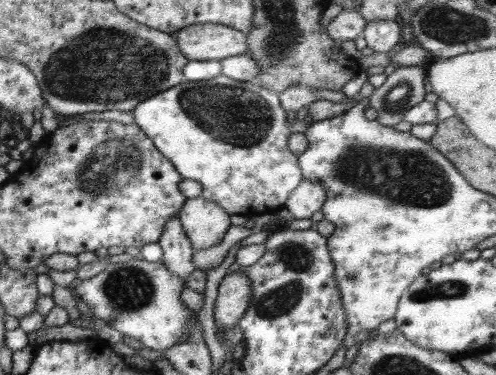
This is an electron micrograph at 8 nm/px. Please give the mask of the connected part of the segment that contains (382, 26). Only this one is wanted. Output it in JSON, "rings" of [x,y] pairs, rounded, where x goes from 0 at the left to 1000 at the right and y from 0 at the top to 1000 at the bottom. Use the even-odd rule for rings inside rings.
{"rings":[[[802,51],[748,53],[732,75],[730,96],[738,109],[738,128],[750,139],[784,141],[806,107],[808,61]]]}

